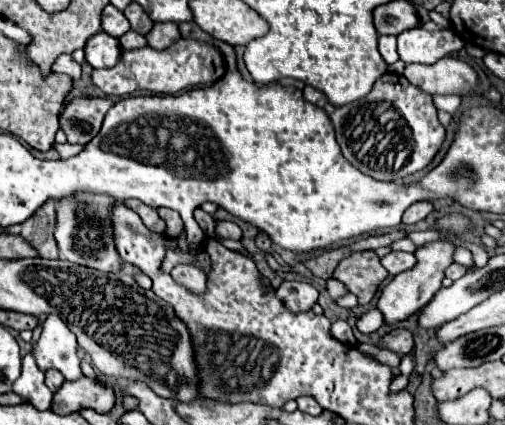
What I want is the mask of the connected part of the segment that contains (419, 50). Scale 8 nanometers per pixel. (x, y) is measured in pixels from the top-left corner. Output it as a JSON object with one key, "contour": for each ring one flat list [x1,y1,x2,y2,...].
{"contour":[[414,27,402,31,398,35,398,51,400,61,404,63,436,63,448,53,460,51,465,45,452,29,444,31,426,31,422,27]]}

